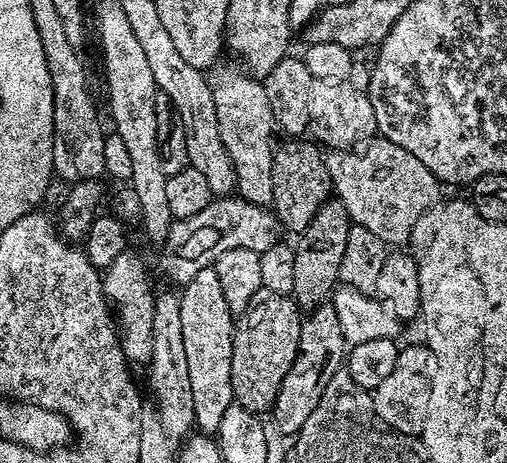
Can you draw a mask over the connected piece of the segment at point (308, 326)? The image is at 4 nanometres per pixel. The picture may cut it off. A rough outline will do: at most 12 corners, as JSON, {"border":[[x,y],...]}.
{"border":[[332,303],[303,318],[272,421],[294,437],[346,357]]}

